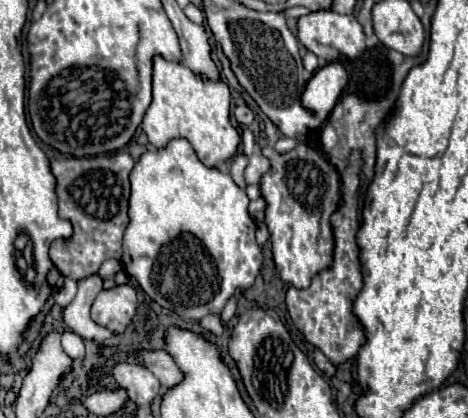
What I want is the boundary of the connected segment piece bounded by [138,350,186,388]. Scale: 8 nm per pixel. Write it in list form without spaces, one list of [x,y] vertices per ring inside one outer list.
[[[148,350],[148,352],[140,352],[138,356],[144,362],[144,366],[154,372],[154,376],[160,380],[164,388],[174,388],[186,376],[166,350]]]

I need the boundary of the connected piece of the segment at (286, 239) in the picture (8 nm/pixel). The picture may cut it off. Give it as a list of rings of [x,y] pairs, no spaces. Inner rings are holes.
[[[298,144],[286,154],[276,154],[272,146],[262,148],[270,158],[272,168],[262,176],[260,190],[268,202],[266,226],[270,230],[270,242],[280,278],[294,288],[308,288],[312,278],[328,270],[334,254],[334,236],[330,216],[340,202],[340,176],[326,156],[306,144]],[[318,220],[318,222],[306,222]]]

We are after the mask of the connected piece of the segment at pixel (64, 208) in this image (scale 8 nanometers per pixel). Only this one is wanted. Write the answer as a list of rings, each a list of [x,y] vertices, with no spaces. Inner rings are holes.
[[[126,150],[92,158],[62,158],[50,164],[52,174],[56,176],[60,216],[70,220],[74,226],[70,242],[54,242],[50,246],[50,258],[54,266],[60,270],[60,274],[74,280],[84,280],[96,274],[104,260],[120,260],[122,236],[130,222],[128,200],[130,172],[134,164],[136,162]]]

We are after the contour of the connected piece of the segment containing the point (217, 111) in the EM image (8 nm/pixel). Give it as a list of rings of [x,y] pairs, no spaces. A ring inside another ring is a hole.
[[[154,58],[152,86],[152,104],[140,124],[152,146],[164,148],[170,140],[186,138],[200,162],[208,168],[216,168],[228,158],[234,158],[240,144],[240,134],[230,122],[231,94],[228,84],[200,80],[180,62]]]

